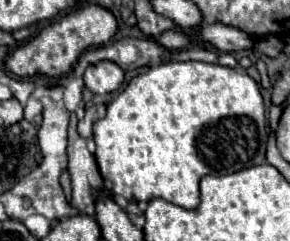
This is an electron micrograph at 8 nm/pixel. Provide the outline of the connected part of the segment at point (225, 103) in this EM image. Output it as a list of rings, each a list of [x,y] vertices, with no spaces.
[[[166,62],[134,76],[108,104],[108,112],[94,124],[96,162],[110,182],[110,192],[128,200],[164,198],[192,210],[200,204],[198,182],[202,176],[222,176],[266,162],[266,108],[258,84],[238,68],[206,62]]]

